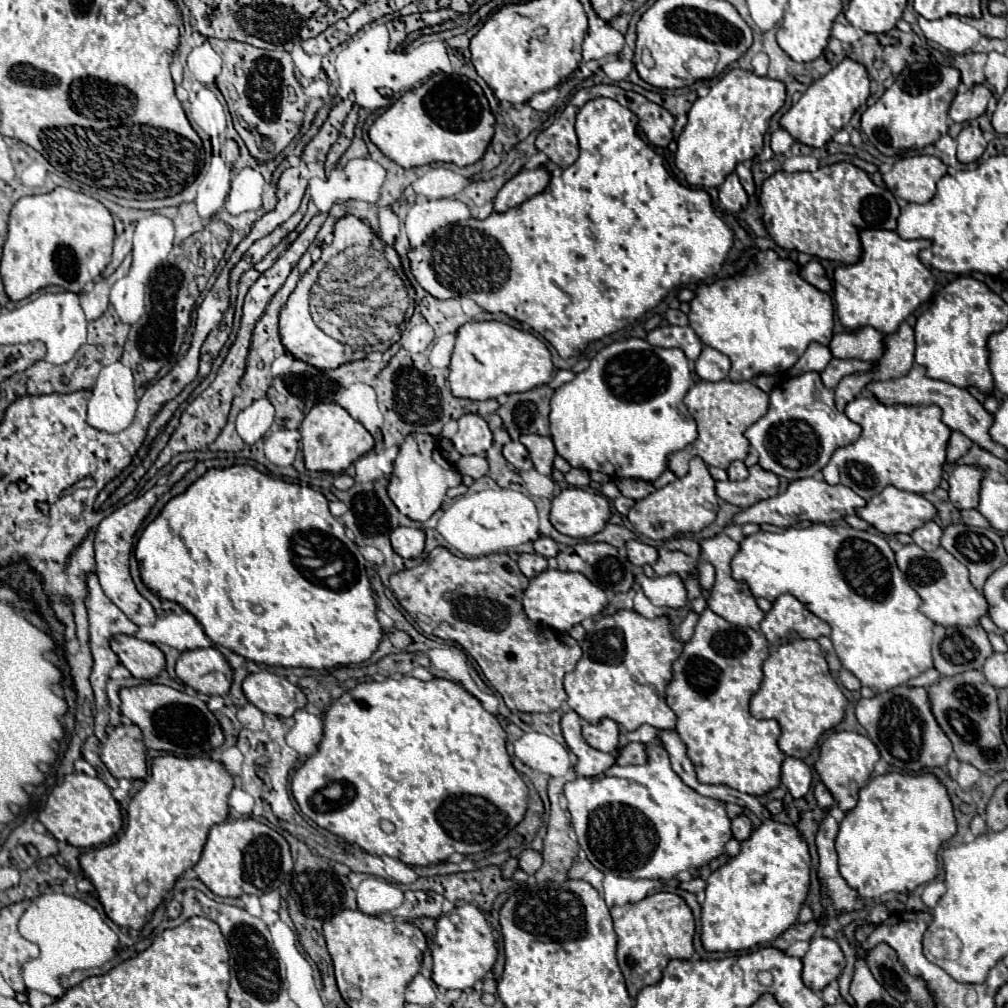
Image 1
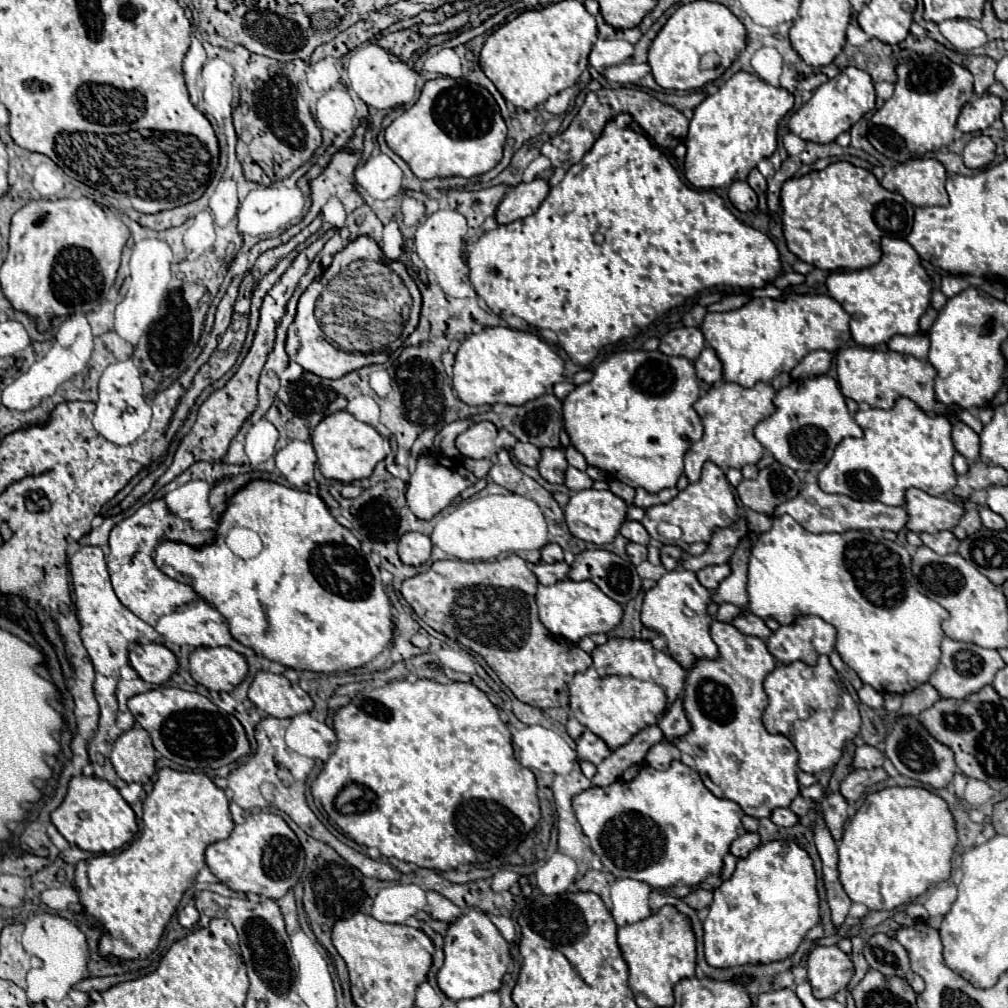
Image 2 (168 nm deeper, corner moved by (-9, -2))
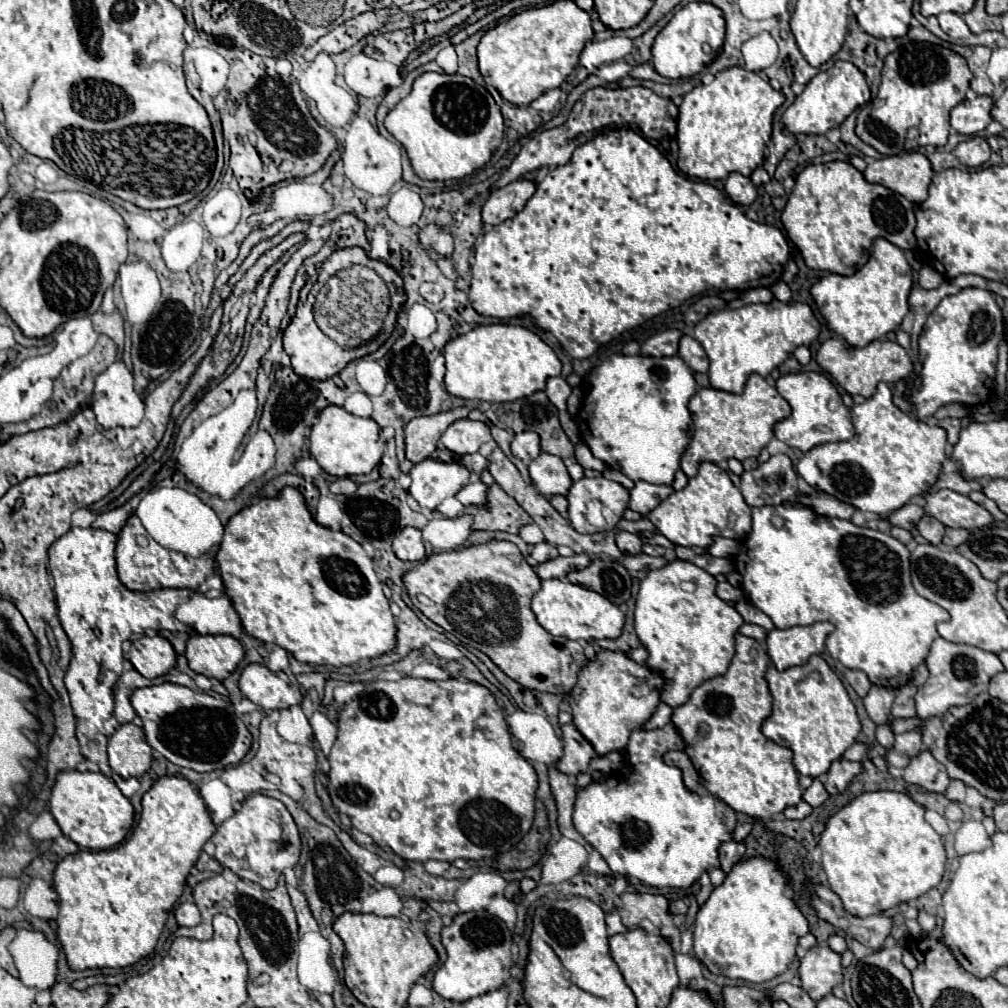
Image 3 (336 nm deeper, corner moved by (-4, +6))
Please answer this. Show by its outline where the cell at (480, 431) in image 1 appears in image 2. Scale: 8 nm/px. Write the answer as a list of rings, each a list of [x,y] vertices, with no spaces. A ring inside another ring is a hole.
[[[483,421],[483,423],[473,423],[467,431],[463,431],[457,437],[455,445],[463,457],[493,459],[497,453],[495,437],[497,437],[495,425],[489,421]]]

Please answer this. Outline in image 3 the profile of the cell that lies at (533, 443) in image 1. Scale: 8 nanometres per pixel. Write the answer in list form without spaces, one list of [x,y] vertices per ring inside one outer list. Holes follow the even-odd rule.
[[[542,451],[536,459],[532,459],[528,469],[530,469],[530,477],[534,481],[534,487],[540,493],[566,495],[572,485],[572,479],[570,479],[562,459],[556,455],[550,455],[546,451]]]

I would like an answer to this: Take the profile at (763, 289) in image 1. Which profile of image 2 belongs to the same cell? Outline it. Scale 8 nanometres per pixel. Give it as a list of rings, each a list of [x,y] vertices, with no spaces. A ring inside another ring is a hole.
[[[791,293],[787,301],[779,303],[773,299],[751,299],[751,303],[747,303],[741,309],[733,309],[727,313],[707,313],[701,331],[709,347],[715,349],[717,357],[723,363],[723,379],[739,383],[741,387],[753,387],[757,381],[771,383],[771,379],[777,377],[779,373],[789,373],[805,357],[805,353],[811,353],[815,349],[837,351],[843,345],[847,345],[851,337],[849,317],[837,301],[833,301],[831,297],[813,297],[795,293]]]

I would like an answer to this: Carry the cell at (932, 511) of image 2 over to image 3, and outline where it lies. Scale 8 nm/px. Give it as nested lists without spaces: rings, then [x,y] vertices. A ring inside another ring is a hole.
[[[940,489],[924,495],[924,513],[938,519],[946,527],[976,529],[992,523],[990,513],[970,497],[950,489]]]

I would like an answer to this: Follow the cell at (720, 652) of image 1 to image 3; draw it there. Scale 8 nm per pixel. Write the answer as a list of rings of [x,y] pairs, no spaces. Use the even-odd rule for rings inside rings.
[[[736,633],[736,655],[726,673],[706,679],[690,699],[676,707],[672,725],[684,741],[684,753],[694,763],[706,791],[726,801],[736,813],[756,819],[770,819],[788,805],[802,799],[792,751],[764,737],[760,727],[770,715],[770,689],[764,679],[770,657],[766,647],[746,635]]]

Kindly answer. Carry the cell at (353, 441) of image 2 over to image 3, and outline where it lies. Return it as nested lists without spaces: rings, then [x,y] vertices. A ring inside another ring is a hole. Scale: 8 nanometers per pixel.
[[[330,405],[312,425],[310,433],[310,453],[318,461],[318,465],[334,477],[350,477],[350,475],[366,475],[370,473],[382,459],[386,451],[386,443],[380,439],[380,427],[374,419],[362,419],[348,413],[344,407]]]

